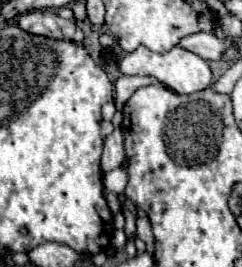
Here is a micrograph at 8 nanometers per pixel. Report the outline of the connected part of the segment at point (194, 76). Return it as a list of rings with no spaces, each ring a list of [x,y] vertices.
[[[140,46],[140,48],[136,48],[134,52],[130,52],[122,58],[120,72],[126,74],[126,76],[152,76],[152,78],[158,78],[162,84],[166,84],[170,90],[174,90],[178,94],[192,94],[192,92],[204,90],[212,84],[212,72],[210,72],[208,62],[204,58],[184,50],[184,48],[178,48],[178,46],[172,48],[166,54],[156,54],[156,52],[150,52],[148,48]]]

